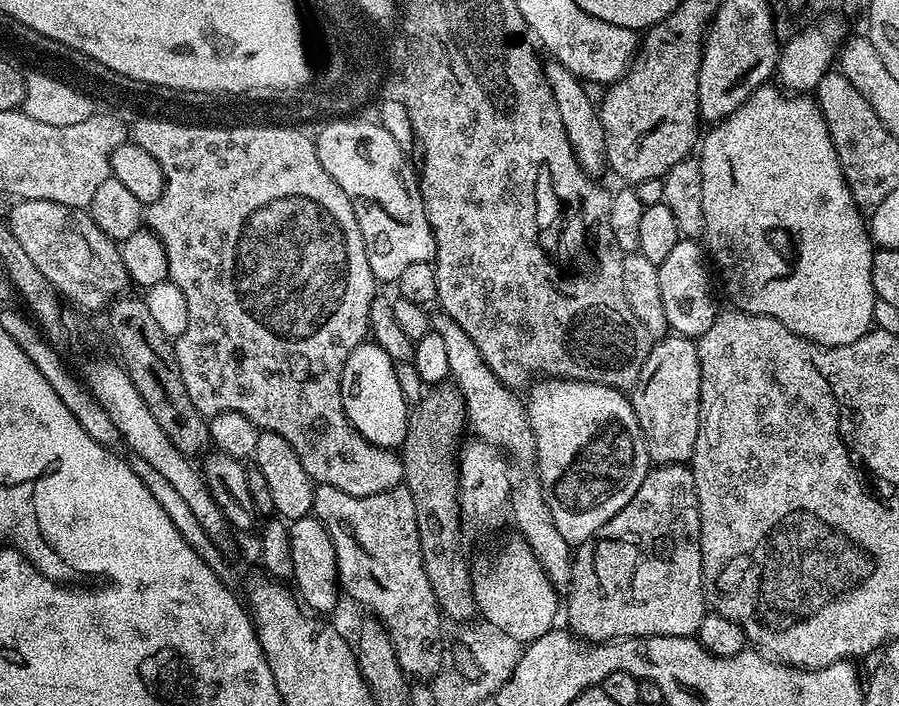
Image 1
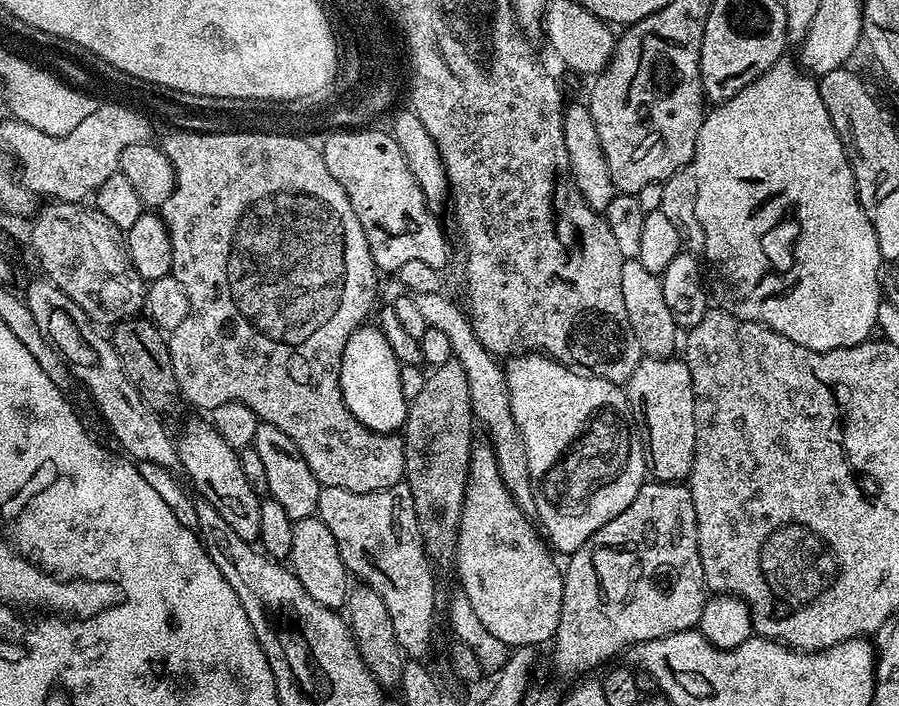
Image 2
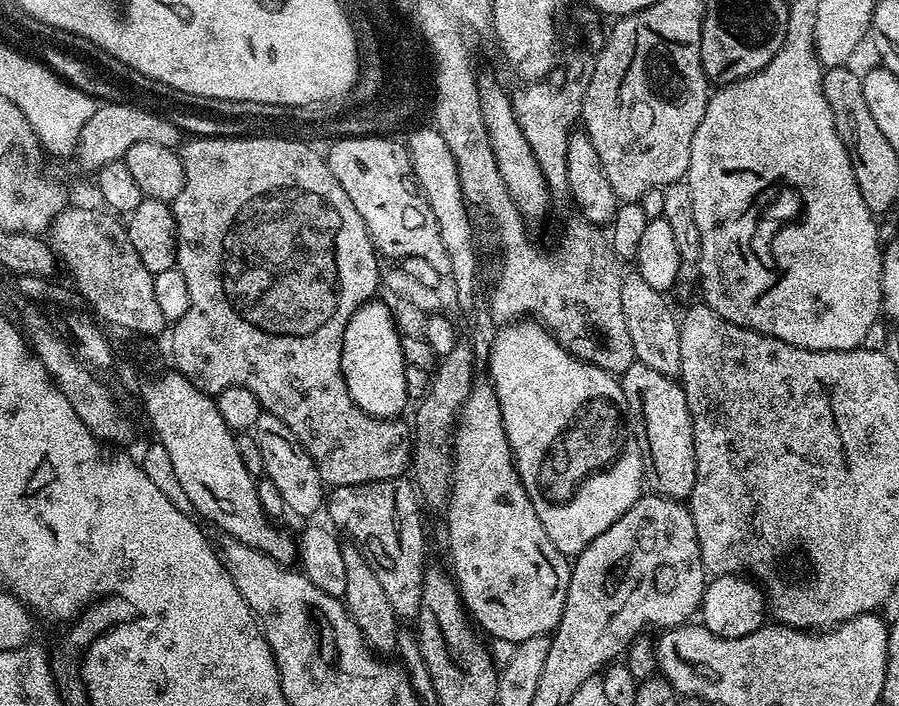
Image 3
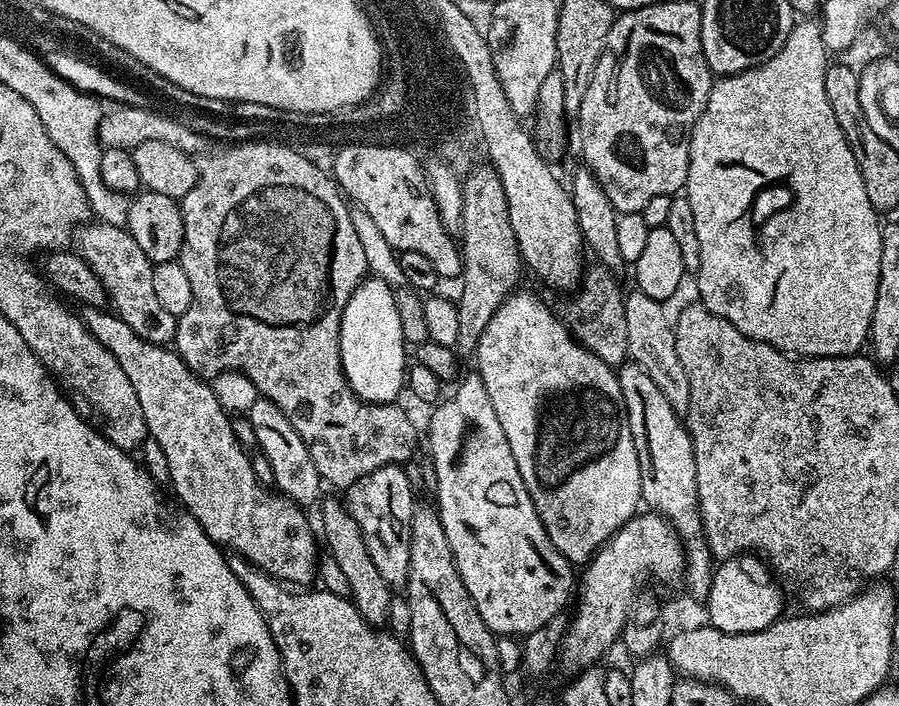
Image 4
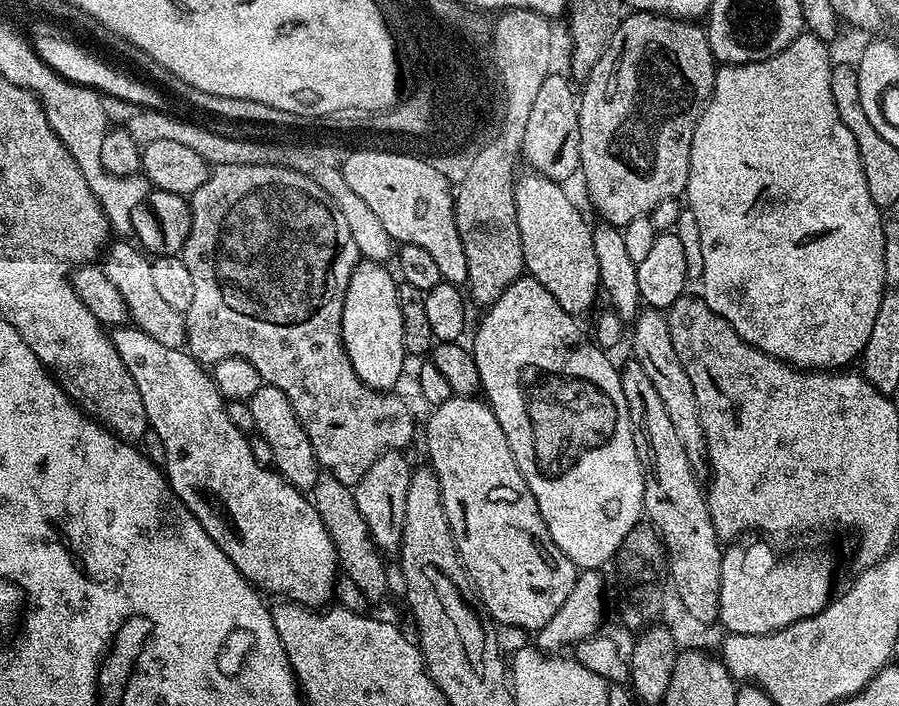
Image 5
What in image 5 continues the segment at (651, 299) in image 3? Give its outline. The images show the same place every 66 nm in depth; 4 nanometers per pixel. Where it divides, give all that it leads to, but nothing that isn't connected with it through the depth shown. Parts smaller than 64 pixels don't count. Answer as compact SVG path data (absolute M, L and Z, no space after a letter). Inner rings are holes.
M641 309L639 315L633 321L630 336L632 332L632 356L649 375L650 382L654 385L654 390L662 401L662 406L666 409L666 414L669 415L670 422L677 431L678 438L682 441L683 449L686 450L686 456L690 458L693 469L700 470L705 467L707 459L707 448L705 446L705 432L702 430L701 418L698 414L697 399L694 395L694 386L691 385L690 378L686 375L686 370L682 367L682 362L678 359L677 351L670 339L669 326L667 317L659 309Z

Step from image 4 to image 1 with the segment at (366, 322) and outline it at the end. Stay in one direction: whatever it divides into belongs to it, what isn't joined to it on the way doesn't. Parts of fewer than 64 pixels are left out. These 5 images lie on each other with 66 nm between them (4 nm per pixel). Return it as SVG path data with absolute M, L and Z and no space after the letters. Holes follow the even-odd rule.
M374 342L358 345L346 358L346 366L340 375L342 390L342 406L346 410L346 418L374 446L396 450L401 447L408 433L410 405L402 398L402 390L398 387L396 361Z

